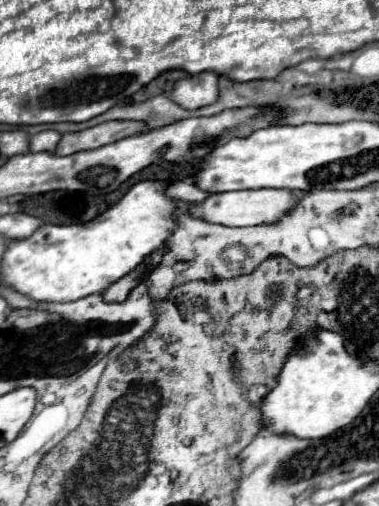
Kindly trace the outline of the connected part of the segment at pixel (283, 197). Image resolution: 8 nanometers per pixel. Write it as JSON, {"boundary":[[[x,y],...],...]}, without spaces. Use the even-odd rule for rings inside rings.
{"boundary":[[[255,189],[255,191],[227,191],[227,193],[213,193],[201,203],[191,203],[189,213],[195,219],[203,219],[209,223],[231,225],[231,227],[247,227],[247,225],[261,225],[277,221],[289,207],[293,207],[295,195],[285,189]]]}

